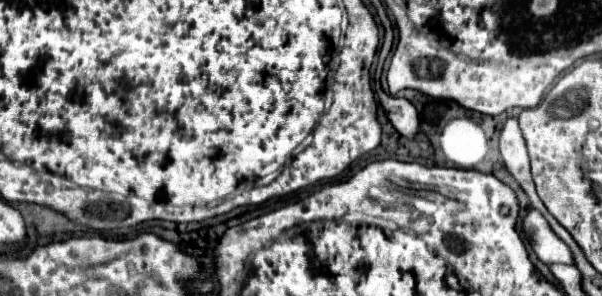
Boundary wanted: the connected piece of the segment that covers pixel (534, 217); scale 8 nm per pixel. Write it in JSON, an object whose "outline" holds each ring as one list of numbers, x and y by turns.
{"outline":[[532,210,526,220,524,220,524,232,532,232,530,240,532,240,532,248,536,252,536,256,544,262,562,262,562,264,574,264,574,256,572,250,568,248,566,242,562,242,556,232,550,228,550,224,546,222,546,218,538,212]]}

